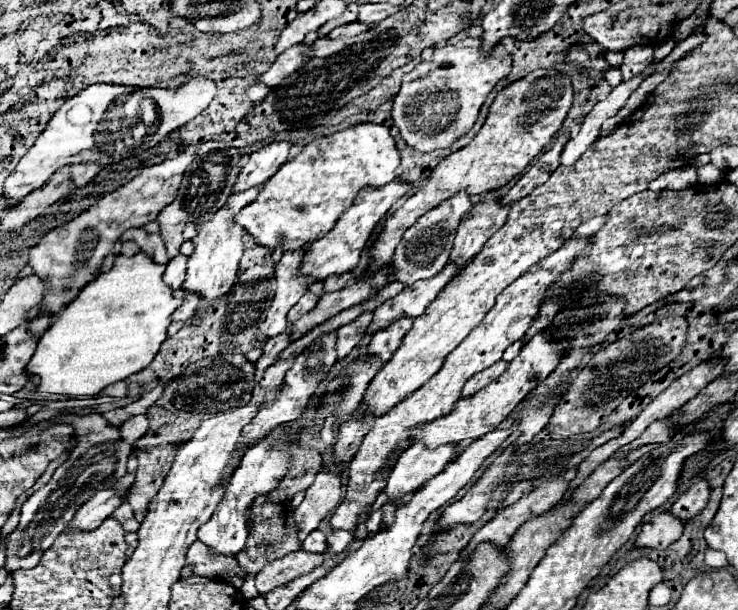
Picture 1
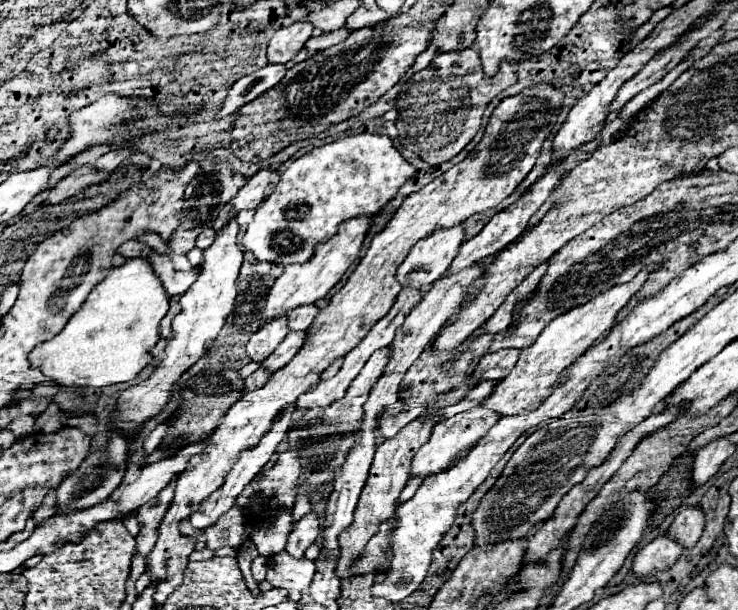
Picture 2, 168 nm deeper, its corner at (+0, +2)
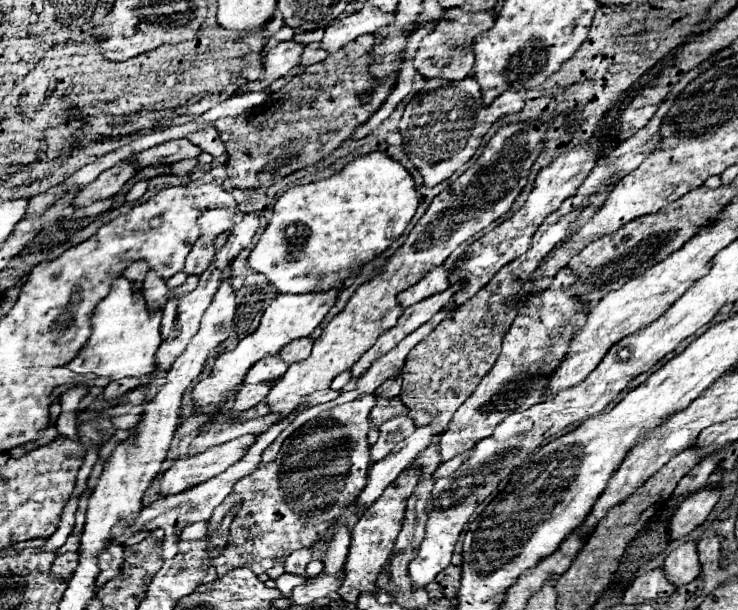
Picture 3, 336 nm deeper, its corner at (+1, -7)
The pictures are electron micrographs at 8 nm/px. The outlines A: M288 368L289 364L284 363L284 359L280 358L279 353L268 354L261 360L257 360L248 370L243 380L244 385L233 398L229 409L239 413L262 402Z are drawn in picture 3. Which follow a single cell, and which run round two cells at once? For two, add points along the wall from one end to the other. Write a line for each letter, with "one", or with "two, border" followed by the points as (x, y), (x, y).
A: two, border (277, 382), (273, 380), (258, 383), (246, 382), (244, 384)

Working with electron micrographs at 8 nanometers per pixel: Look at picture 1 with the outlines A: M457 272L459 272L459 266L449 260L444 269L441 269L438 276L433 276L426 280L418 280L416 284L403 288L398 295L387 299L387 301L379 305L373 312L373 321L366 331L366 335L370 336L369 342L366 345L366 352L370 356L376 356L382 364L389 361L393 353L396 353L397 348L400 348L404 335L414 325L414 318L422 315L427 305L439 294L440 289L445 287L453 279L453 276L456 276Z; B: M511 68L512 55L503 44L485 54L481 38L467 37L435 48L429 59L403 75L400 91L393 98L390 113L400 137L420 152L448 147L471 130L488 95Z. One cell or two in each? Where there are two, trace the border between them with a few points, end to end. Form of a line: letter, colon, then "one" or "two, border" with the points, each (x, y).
A: two, border (414, 317), (408, 315), (398, 317), (369, 335)
B: one

